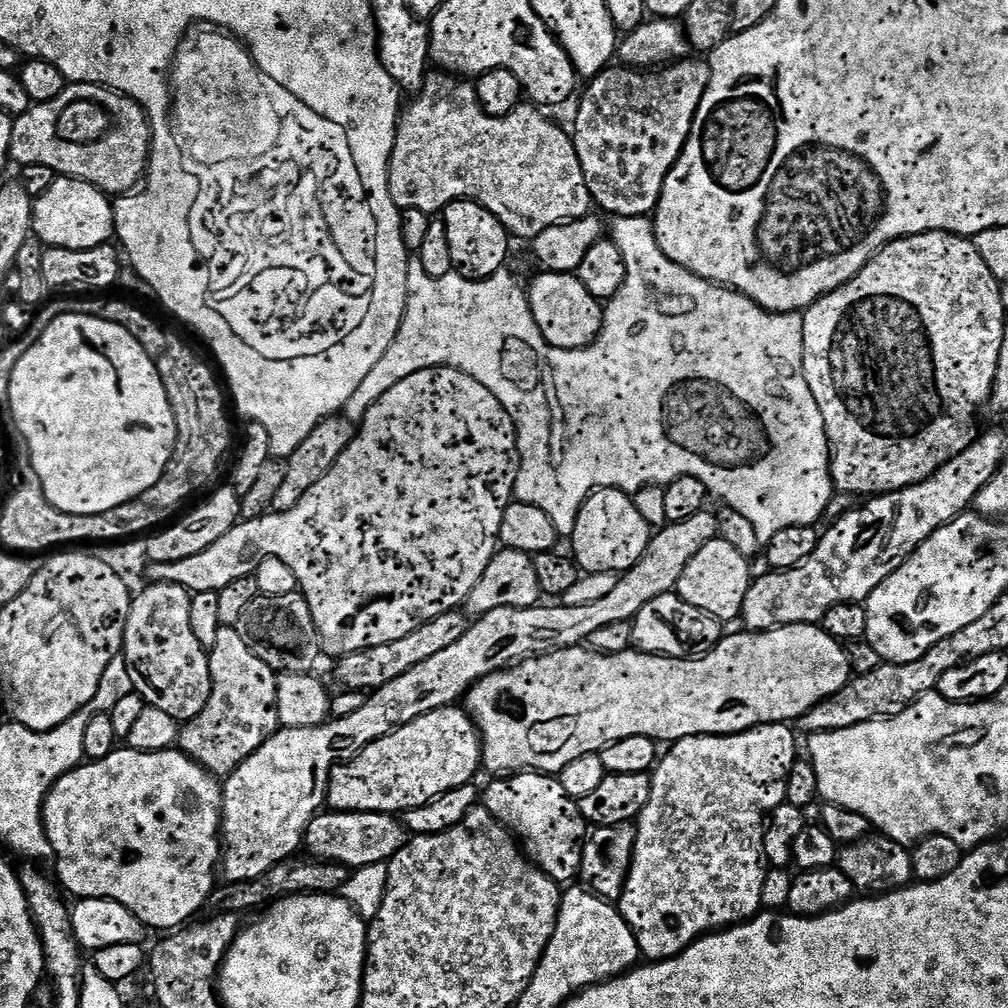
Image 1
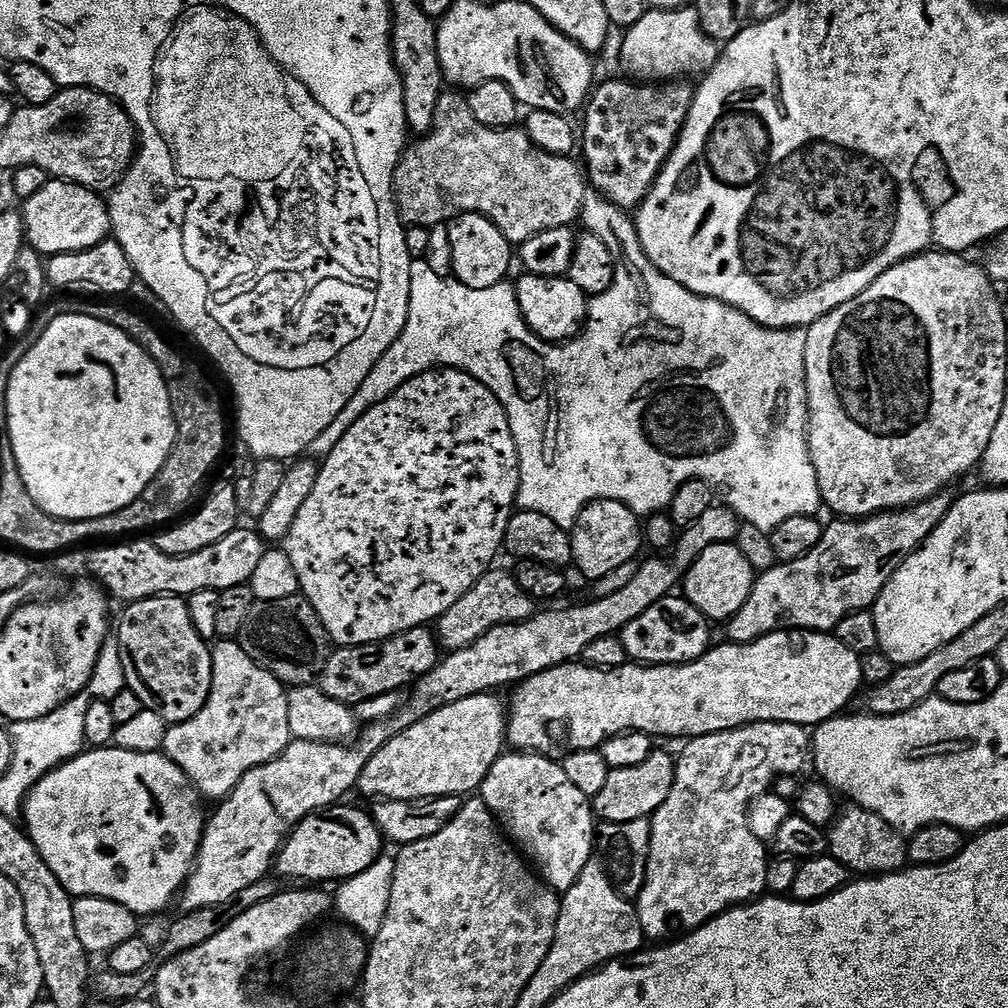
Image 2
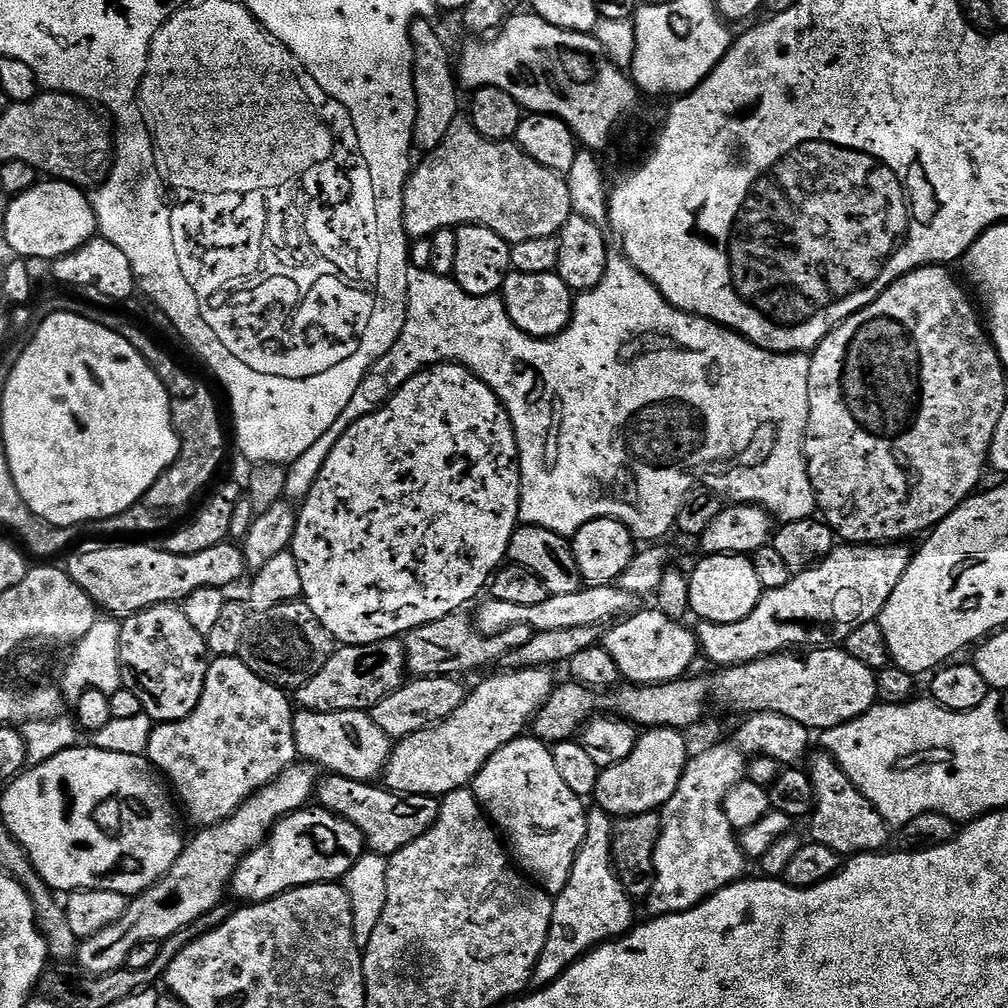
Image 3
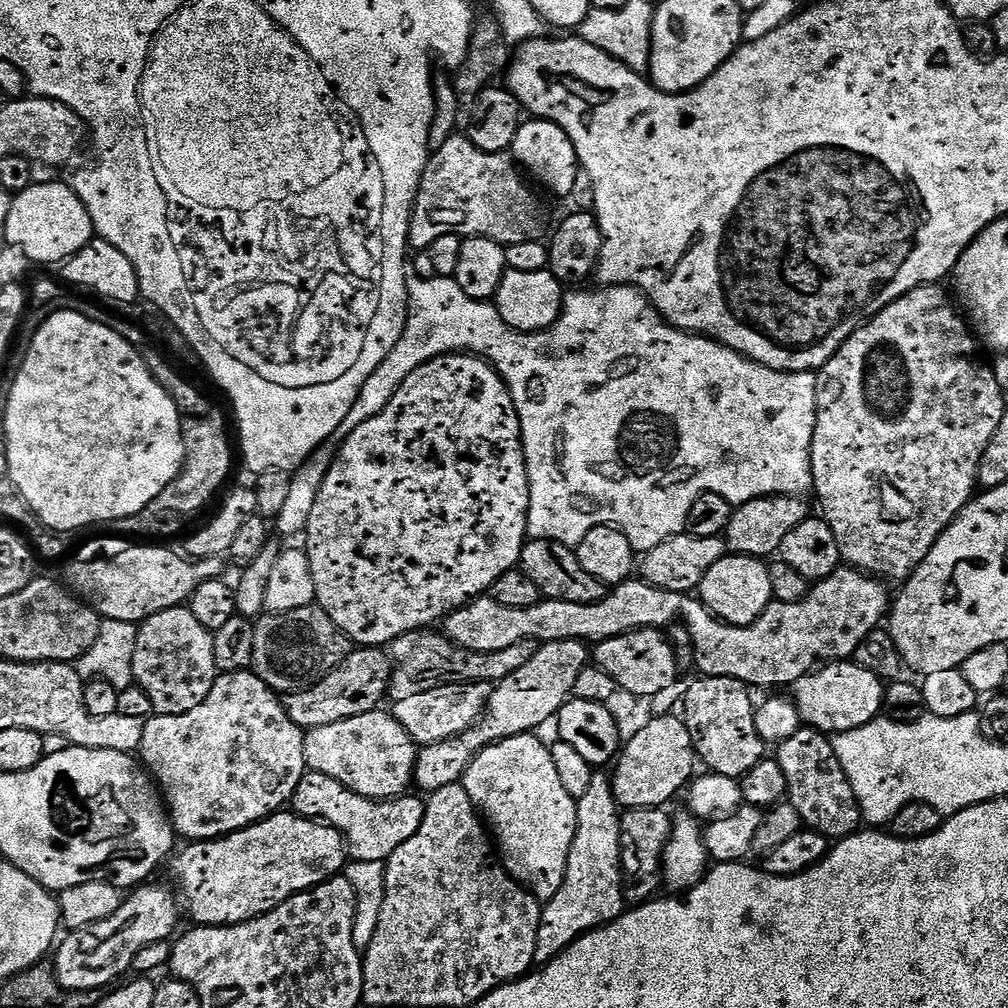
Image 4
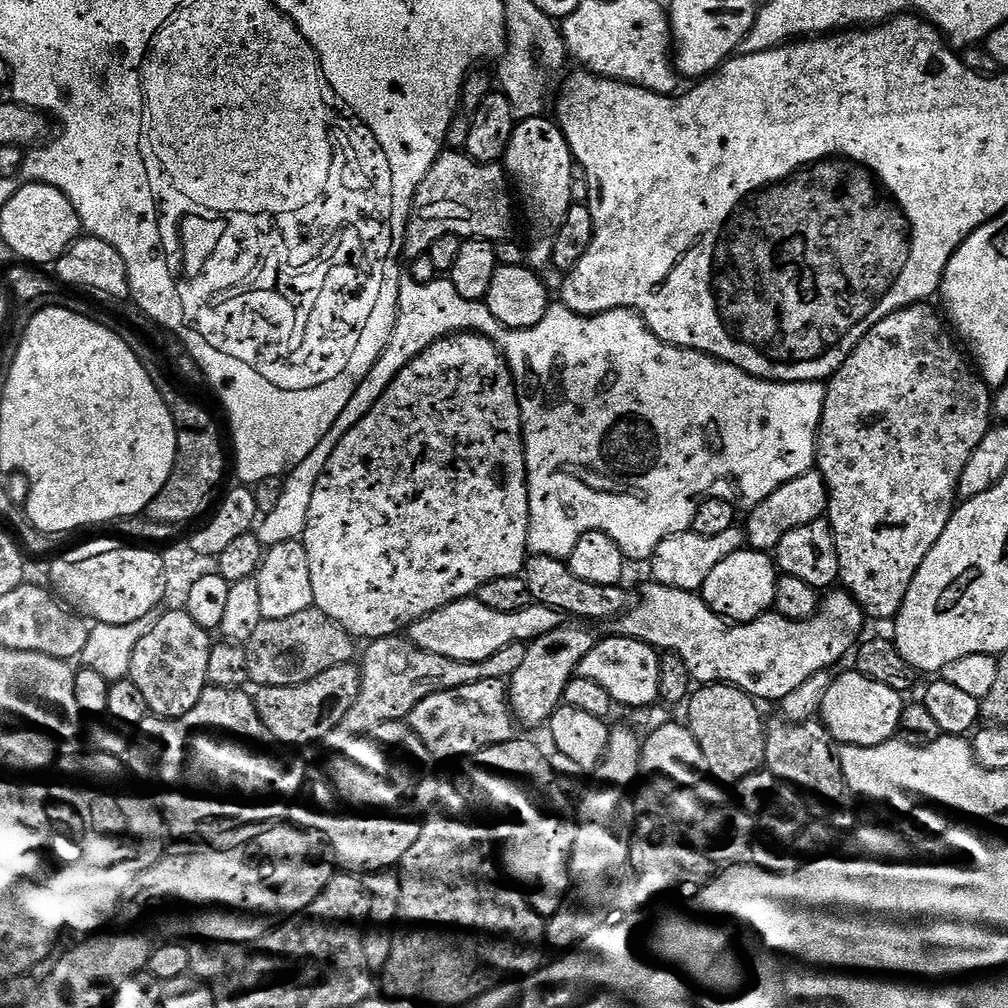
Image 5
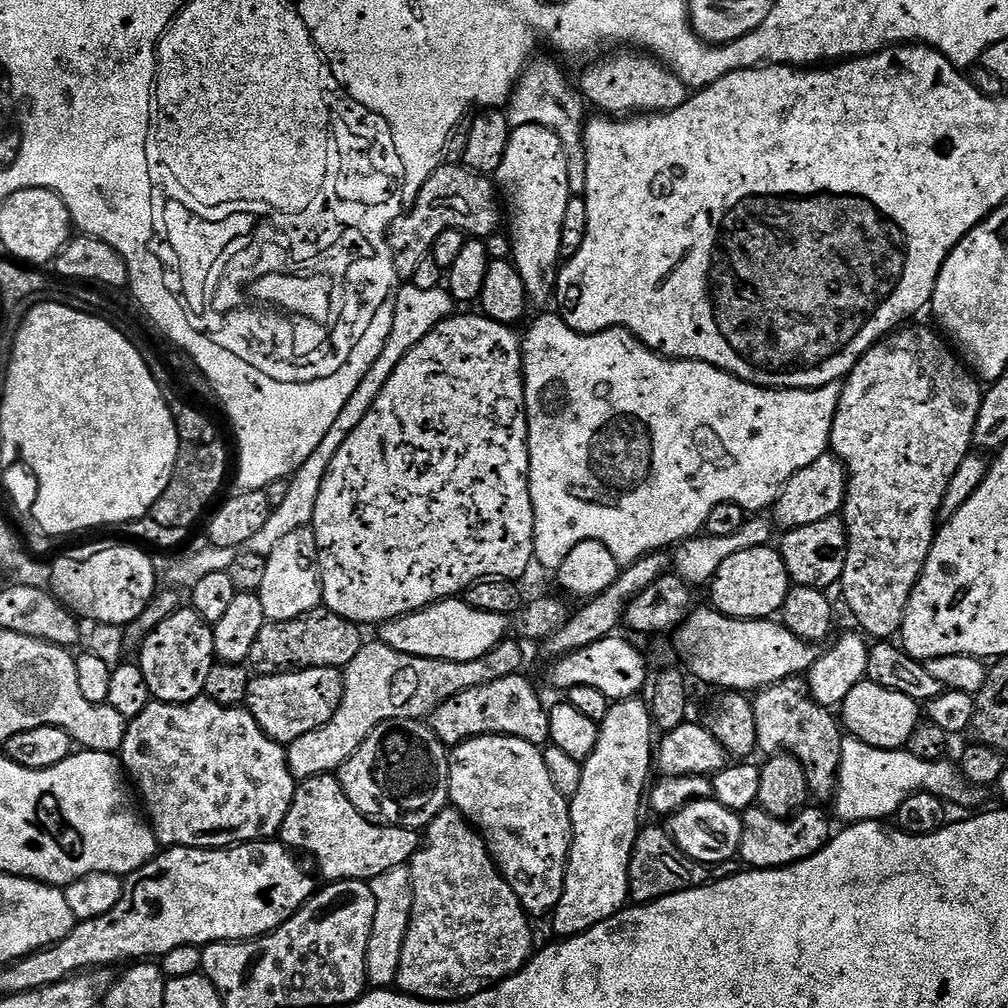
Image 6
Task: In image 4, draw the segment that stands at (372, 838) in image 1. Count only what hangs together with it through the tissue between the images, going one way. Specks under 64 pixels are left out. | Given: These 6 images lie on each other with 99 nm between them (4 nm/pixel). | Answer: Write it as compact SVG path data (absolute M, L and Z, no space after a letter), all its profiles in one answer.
M281 810L265 820L259 820L240 832L232 832L219 840L201 840L181 847L176 860L176 880L184 884L186 908L192 911L197 925L227 928L230 924L245 924L272 912L299 892L309 892L325 884L333 876L341 875L350 860L344 835L336 828L318 820L307 820L291 810Z

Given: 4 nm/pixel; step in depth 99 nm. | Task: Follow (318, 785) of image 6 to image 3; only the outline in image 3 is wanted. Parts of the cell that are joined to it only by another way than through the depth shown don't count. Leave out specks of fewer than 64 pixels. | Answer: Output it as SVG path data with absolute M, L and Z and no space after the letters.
M328 774L319 785L318 804L327 812L354 822L354 826L362 830L365 845L375 855L390 858L436 825L440 800L434 796L402 796L398 792L389 792L383 786L376 786L372 782Z

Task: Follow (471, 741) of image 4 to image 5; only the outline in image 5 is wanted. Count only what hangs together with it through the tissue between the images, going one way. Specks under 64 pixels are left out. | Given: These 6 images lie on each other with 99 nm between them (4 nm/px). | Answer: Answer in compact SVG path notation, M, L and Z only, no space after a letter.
M564 622L550 634L539 636L539 638L527 645L528 653L525 660L522 661L522 666L518 666L518 670L514 670L514 674L510 678L511 708L515 719L519 723L521 720L524 724L540 724L540 726L544 726L551 720L557 708L560 707L564 699L566 686L572 681L574 673L579 669L582 658L586 654L590 654L590 650L596 645L597 633L592 633L588 628L591 627L580 622Z

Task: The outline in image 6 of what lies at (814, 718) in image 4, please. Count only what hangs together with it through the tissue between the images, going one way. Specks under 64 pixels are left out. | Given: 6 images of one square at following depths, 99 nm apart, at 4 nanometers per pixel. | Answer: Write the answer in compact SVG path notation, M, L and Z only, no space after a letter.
M864 679L850 694L846 694L842 705L842 728L853 740L861 740L875 748L903 749L908 743L910 734L922 722L921 705L914 698L906 698L906 694L898 694L898 690L886 690L874 682Z

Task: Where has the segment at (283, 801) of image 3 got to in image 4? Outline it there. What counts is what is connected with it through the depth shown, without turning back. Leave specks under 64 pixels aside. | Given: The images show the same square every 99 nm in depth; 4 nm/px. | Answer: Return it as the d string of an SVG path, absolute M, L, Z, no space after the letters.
M156 883L137 887L129 895L133 896L129 900L127 897L114 915L98 922L93 928L81 928L67 933L64 945L62 940L54 952L54 975L62 987L71 992L100 992L107 989L127 977L128 971L133 971L138 954L142 954L146 946L154 946L163 940L171 941L177 935L180 908L182 912L181 901L178 896L176 901L170 889Z

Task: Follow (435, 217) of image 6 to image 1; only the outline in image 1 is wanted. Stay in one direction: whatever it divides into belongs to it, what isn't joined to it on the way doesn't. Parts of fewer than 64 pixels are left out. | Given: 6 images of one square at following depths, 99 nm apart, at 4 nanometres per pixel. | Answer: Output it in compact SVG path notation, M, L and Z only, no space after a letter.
M432 70L427 73L424 79L424 85L419 92L407 101L406 107L400 113L400 125L396 128L396 141L394 150L390 158L390 198L401 210L409 208L410 210L422 210L429 214L443 213L444 208L450 202L455 200L473 200L482 205L513 237L521 236L525 242L531 242L536 236L542 234L544 230L549 230L555 224L564 224L570 220L581 219L593 211L592 195L586 186L586 174L582 174L582 162L578 162L578 150L574 146L571 135L567 131L563 132L554 121L548 116L543 116L539 107L531 103L522 102L510 114L505 116L491 116L486 114L486 110L480 108L478 94L476 93L475 83L461 78L453 73L443 70Z

